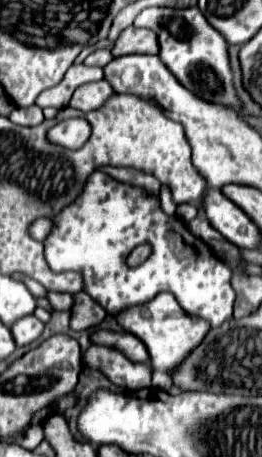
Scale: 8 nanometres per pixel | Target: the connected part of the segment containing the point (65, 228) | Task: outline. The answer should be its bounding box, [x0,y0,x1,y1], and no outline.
[43,170,235,328]

